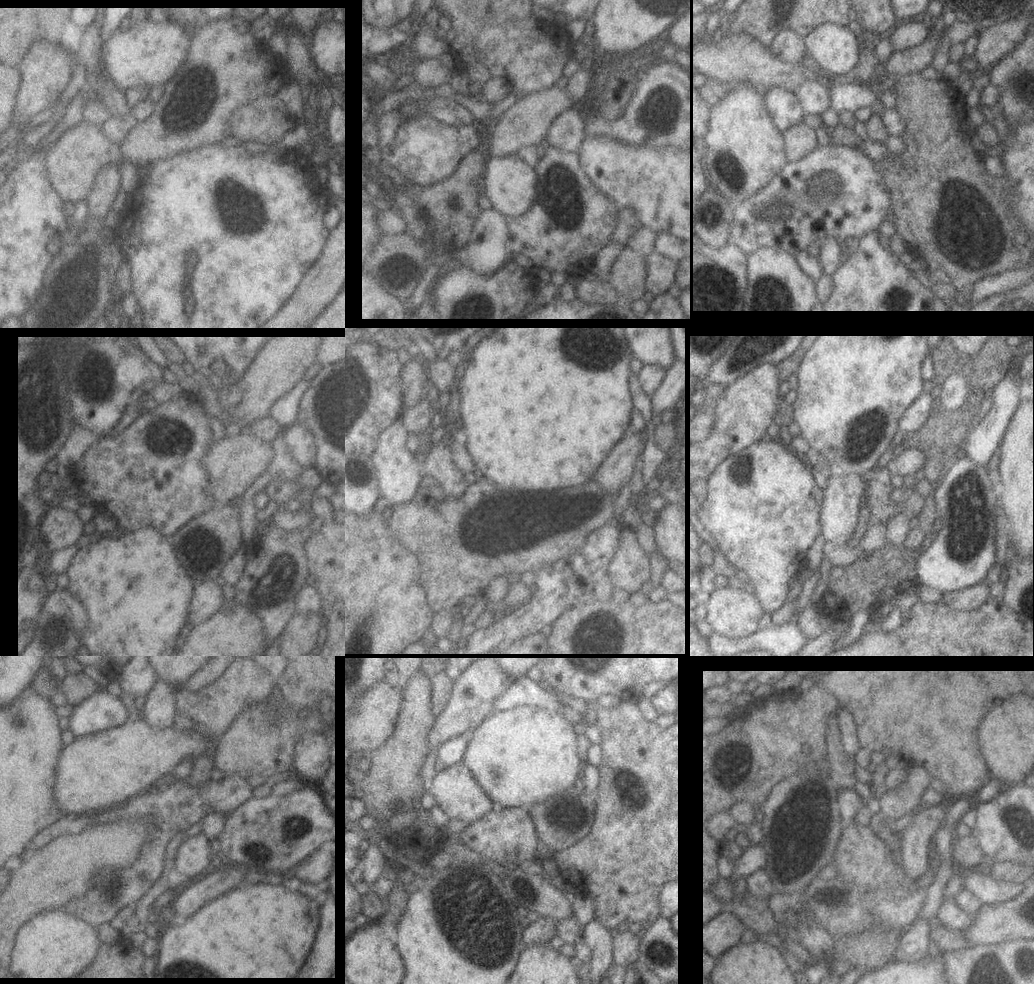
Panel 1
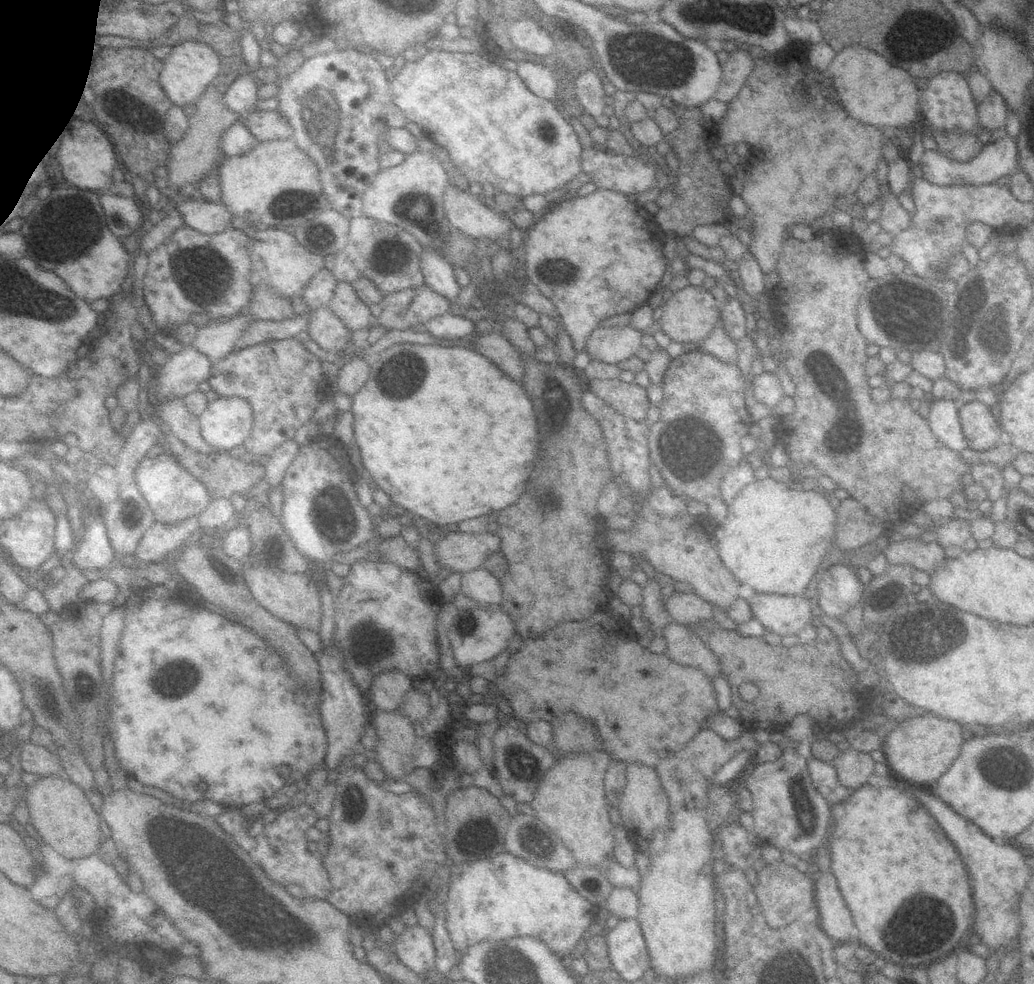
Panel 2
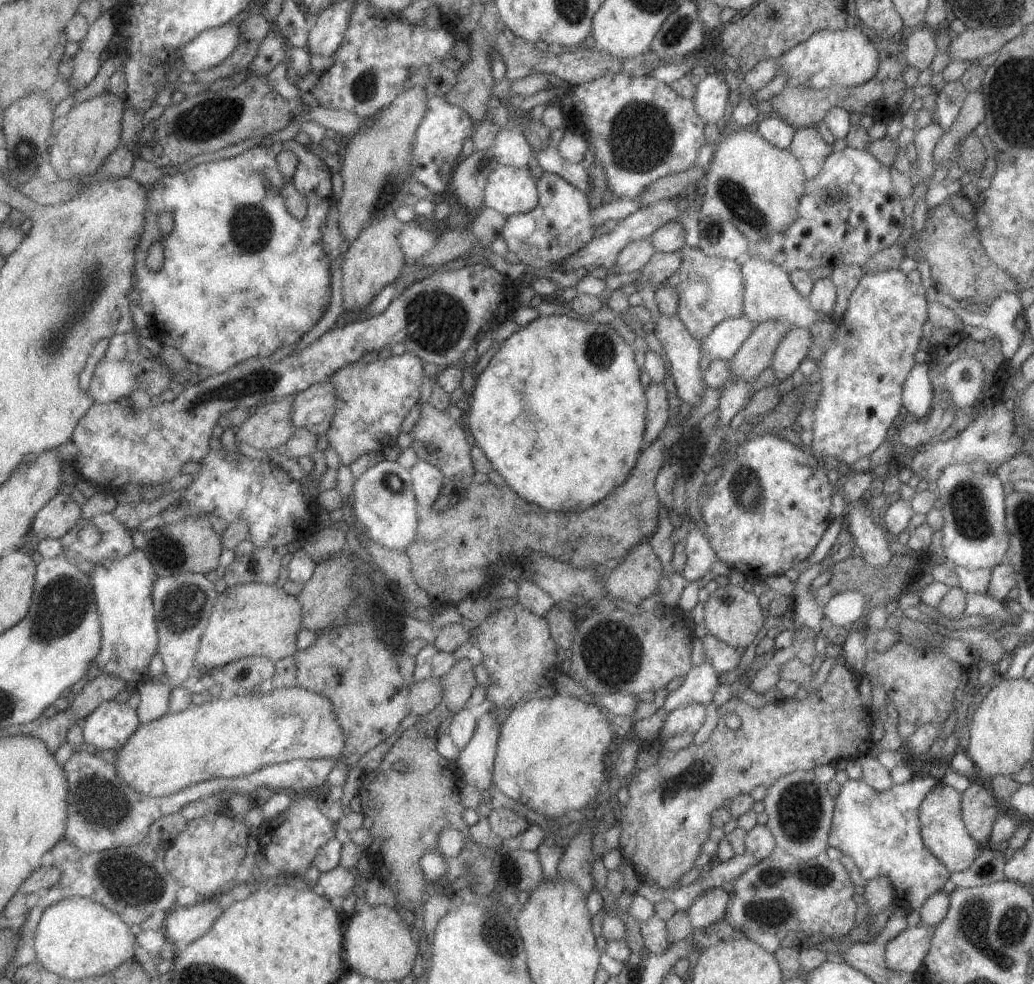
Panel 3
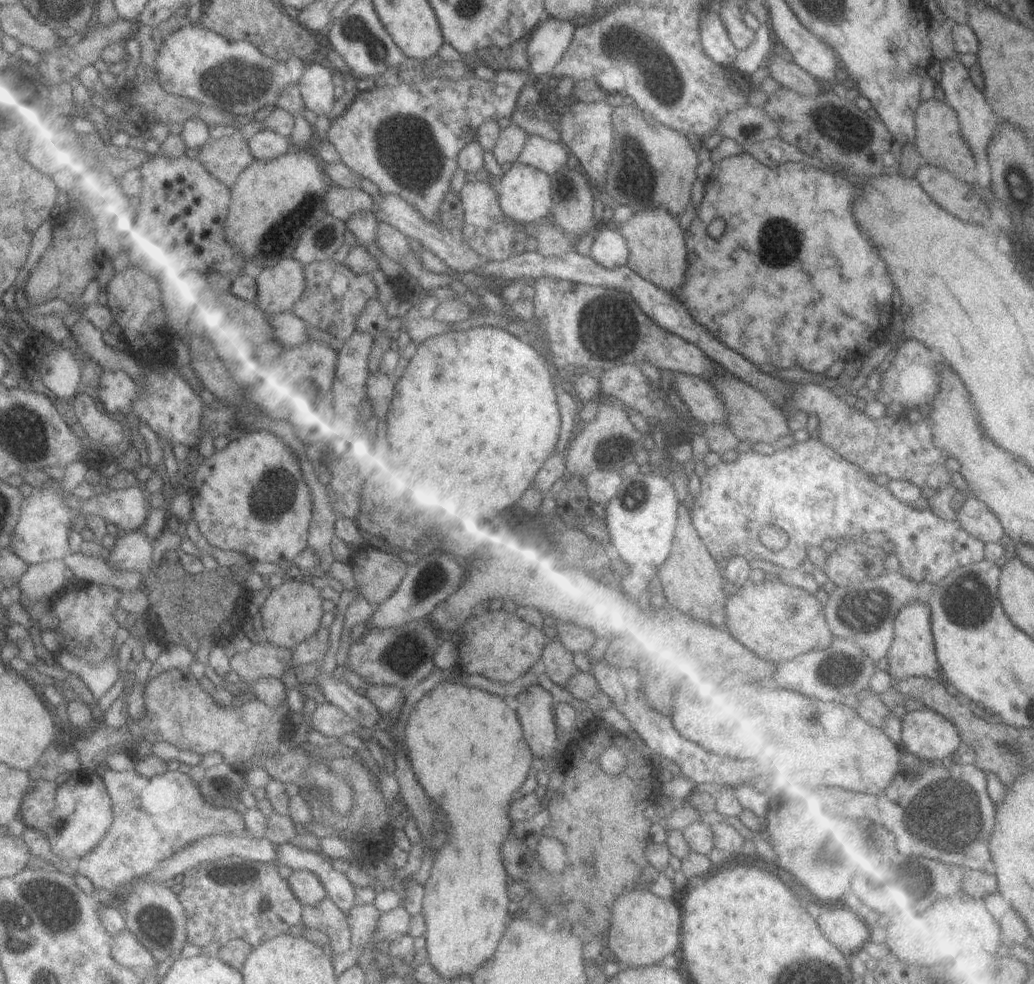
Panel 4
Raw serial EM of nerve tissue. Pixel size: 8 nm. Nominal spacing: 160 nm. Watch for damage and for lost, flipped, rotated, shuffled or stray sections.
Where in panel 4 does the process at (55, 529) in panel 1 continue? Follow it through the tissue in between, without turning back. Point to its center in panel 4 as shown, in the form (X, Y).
(978, 520)

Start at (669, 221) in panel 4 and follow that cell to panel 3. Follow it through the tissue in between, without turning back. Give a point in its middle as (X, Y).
(375, 258)

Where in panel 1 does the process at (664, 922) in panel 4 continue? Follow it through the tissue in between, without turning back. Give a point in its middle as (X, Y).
(370, 961)

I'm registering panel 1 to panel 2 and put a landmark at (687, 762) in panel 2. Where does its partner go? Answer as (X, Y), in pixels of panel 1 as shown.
(293, 723)

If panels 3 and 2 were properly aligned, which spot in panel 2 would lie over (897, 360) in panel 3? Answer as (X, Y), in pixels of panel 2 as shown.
(493, 90)

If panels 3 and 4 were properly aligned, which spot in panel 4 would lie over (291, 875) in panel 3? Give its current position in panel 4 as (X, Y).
(734, 868)

